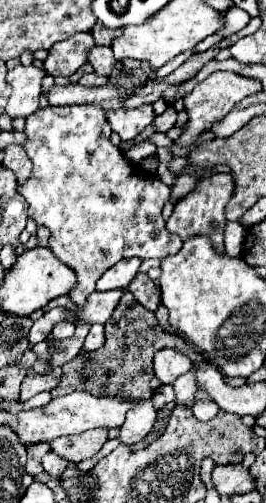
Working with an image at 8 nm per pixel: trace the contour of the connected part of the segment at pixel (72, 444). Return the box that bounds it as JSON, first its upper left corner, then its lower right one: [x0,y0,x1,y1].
[51,427,109,463]

